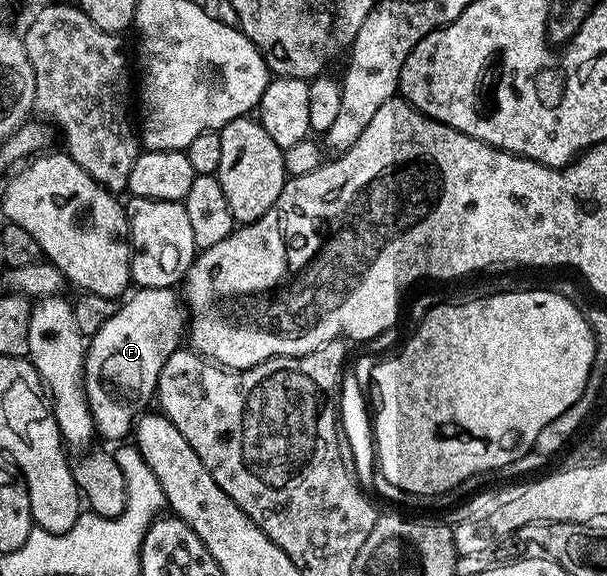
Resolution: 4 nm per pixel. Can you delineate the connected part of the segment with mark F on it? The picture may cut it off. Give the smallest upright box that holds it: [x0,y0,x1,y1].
[84,288,188,438]

